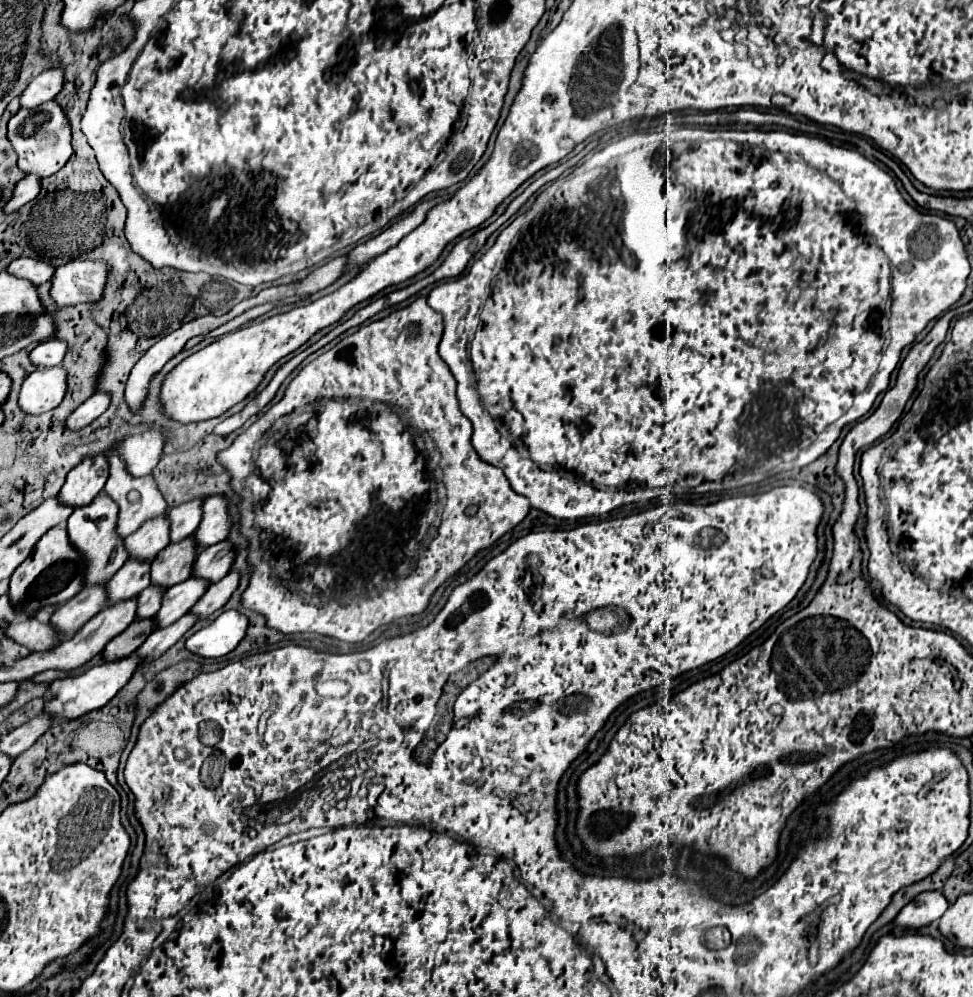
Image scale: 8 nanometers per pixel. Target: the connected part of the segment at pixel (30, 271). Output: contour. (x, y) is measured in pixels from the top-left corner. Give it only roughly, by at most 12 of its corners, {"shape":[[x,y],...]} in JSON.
{"shape":[[17,258],[7,268],[33,284],[49,282],[55,268],[37,258]]}

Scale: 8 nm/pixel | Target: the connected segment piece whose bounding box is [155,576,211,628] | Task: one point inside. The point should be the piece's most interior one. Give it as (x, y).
(179, 600)

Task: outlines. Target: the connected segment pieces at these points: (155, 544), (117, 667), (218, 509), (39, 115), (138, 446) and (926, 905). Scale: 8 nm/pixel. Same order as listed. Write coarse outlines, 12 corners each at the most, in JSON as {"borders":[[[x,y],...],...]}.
{"borders":[[[167,512],[125,538],[129,556],[151,562],[171,542]],[[131,654],[51,684],[45,712],[77,718],[103,708],[143,658]],[[209,496],[195,532],[199,548],[225,540],[231,532],[227,498]],[[57,100],[21,108],[7,136],[19,168],[41,178],[73,152]],[[165,434],[129,436],[117,452],[133,476],[151,474],[163,456]],[[943,890],[923,892],[895,918],[919,930],[939,920],[949,902]]]}

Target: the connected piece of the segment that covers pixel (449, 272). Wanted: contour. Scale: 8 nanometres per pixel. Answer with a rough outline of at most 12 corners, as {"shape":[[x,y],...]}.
{"shape":[[491,228],[459,240],[431,276],[407,286],[403,300],[433,282],[457,276],[491,236]]}

